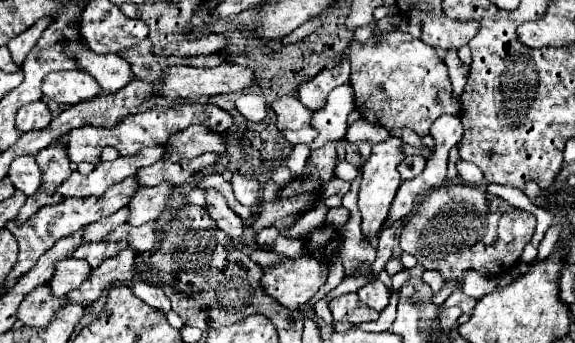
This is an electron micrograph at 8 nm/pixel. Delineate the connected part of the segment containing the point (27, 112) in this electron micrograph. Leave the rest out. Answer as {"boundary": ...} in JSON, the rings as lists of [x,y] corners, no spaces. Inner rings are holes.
{"boundary":[[[36,101],[36,103],[28,103],[22,105],[16,113],[16,127],[20,131],[30,131],[30,129],[44,129],[50,123],[52,115],[50,109],[44,101]]]}

